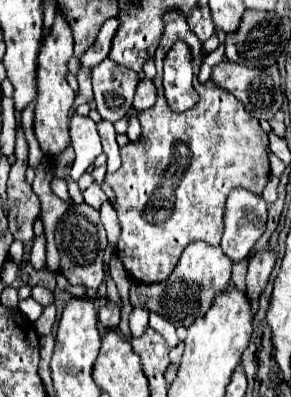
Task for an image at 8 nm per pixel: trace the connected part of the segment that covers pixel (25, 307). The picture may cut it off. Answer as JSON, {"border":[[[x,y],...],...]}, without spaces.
{"border":[[[26,298],[18,304],[18,310],[30,320],[30,322],[36,322],[38,316],[42,314],[42,306],[38,306],[38,302],[34,302],[32,298]]]}

